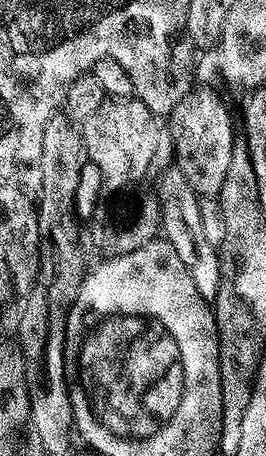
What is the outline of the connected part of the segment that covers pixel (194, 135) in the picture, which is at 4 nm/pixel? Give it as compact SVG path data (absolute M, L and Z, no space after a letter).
M194 86L179 103L169 111L168 143L171 145L171 160L183 177L201 198L215 198L222 189L235 130L229 108L213 88Z

